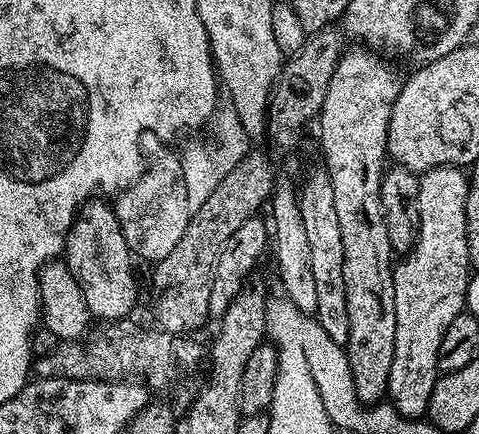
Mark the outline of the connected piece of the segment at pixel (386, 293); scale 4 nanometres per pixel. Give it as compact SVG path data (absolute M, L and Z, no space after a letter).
M370 47L347 48L339 57L328 95L324 95L322 112L316 118L318 141L322 144L321 164L326 166L332 192L336 198L336 215L340 219L340 239L344 243L344 291L348 291L348 343L344 346L352 371L356 395L363 405L377 405L387 396L388 371L392 371L392 351L396 343L396 257L388 239L388 227L382 214L382 175L388 165L386 140L392 119L392 107L402 89L398 73Z

